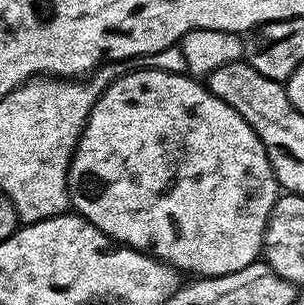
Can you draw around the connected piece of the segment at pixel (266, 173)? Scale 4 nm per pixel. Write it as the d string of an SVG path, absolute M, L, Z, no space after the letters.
M141 68L122 73L121 77L114 80L99 96L98 102L91 108L90 118L82 130L81 138L74 148L73 158L69 168L69 201L72 209L86 218L95 228L102 230L114 242L129 246L133 250L141 250L150 254L168 266L178 271L190 270L193 276L206 278L219 277L224 274L237 272L241 268L251 265L262 257L265 245L265 226L269 223L269 213L279 197L279 187L275 180L275 172L259 136L219 96L209 91L208 85L201 86L196 77L188 73L172 74L171 72Z

